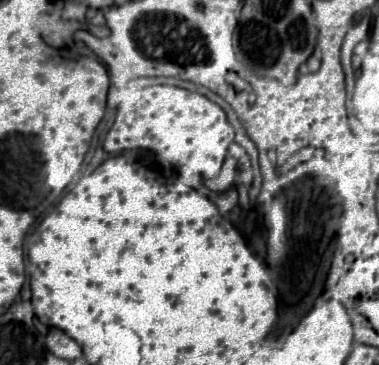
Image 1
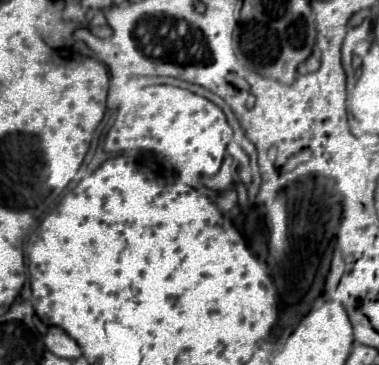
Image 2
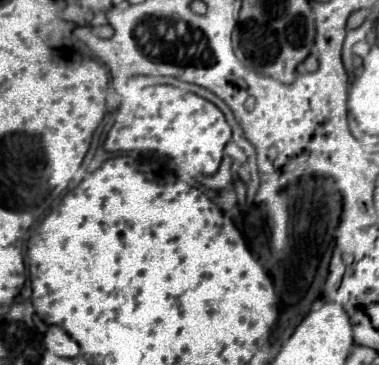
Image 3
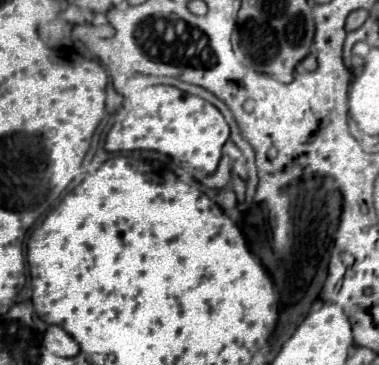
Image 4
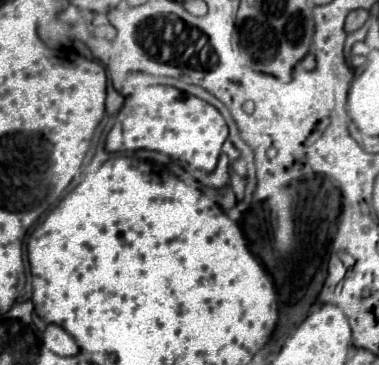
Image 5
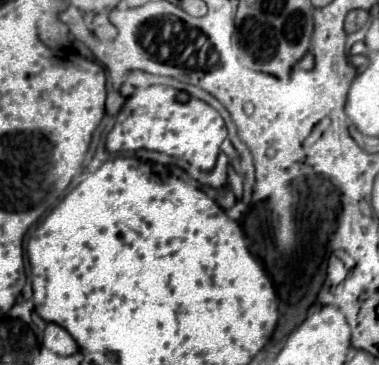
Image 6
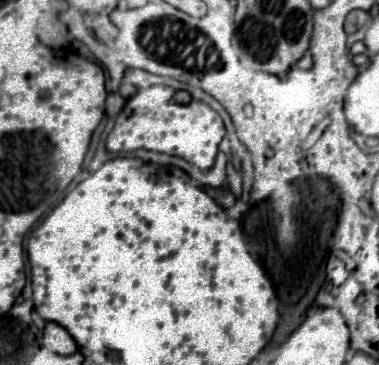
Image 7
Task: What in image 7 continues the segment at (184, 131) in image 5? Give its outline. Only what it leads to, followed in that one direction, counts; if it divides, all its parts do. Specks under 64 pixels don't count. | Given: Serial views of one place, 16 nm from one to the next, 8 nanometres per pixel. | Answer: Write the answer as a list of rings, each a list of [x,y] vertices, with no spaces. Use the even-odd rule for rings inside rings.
[[[152,86],[130,98],[124,110],[116,116],[116,124],[108,134],[108,152],[132,152],[138,148],[154,150],[170,156],[184,158],[192,166],[210,170],[214,166],[218,146],[226,136],[224,122],[216,110],[200,100],[190,100],[188,104],[174,102],[176,90],[170,86]]]

